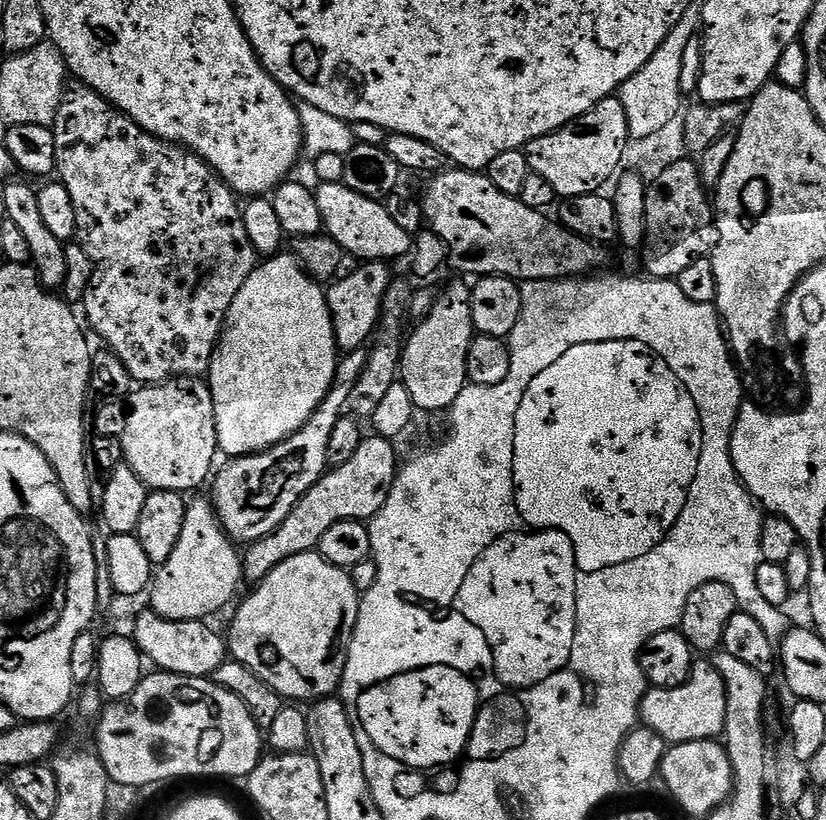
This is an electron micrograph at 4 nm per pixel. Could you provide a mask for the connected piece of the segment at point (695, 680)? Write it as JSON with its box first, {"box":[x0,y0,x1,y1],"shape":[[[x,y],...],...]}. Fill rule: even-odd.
{"box":[639,658,726,745],"shape":[[[700,658],[693,663],[692,676],[682,686],[649,687],[648,691],[644,693],[644,701],[640,704],[639,715],[646,727],[657,732],[669,745],[685,744],[695,740],[716,740],[724,736],[726,700],[726,682],[722,680],[722,675],[712,665],[711,659]]]}

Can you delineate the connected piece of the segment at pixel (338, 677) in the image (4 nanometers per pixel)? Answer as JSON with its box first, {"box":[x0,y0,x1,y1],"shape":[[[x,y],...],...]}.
{"box":[226,551,361,702],"shape":[[[319,551],[307,552],[306,554],[298,554],[294,558],[286,558],[286,562],[282,562],[282,566],[270,570],[268,577],[261,580],[251,591],[252,593],[244,601],[242,601],[243,599],[239,601],[239,604],[241,603],[240,609],[233,614],[232,625],[229,626],[228,632],[226,631],[226,643],[231,659],[242,662],[242,666],[254,670],[254,674],[258,674],[258,678],[262,678],[262,682],[266,682],[266,686],[270,686],[279,696],[283,696],[285,701],[304,702],[300,700],[308,700],[307,702],[315,702],[331,697],[339,689],[344,677],[344,667],[348,657],[348,640],[352,636],[360,609],[361,593],[356,591],[351,575],[345,569],[326,562],[326,558],[322,558]]]}

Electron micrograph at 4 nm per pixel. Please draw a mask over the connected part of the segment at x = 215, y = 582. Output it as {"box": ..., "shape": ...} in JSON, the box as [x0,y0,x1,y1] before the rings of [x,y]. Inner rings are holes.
{"box":[150,499,244,621],"shape":[[[211,499],[191,501],[174,554],[155,569],[150,589],[151,611],[167,620],[202,621],[222,611],[232,599],[237,599],[236,591],[244,580],[244,561],[235,547],[237,545],[220,527]]]}

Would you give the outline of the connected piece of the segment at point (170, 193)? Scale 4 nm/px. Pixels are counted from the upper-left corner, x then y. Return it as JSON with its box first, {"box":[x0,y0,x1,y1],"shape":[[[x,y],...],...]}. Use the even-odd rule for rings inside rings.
{"box":[54,86,258,385],"shape":[[[80,86],[77,89],[77,92],[67,93],[57,112],[54,125],[55,175],[59,183],[64,184],[66,190],[70,190],[70,198],[74,198],[74,210],[78,214],[78,243],[93,264],[92,280],[82,301],[87,327],[92,327],[108,343],[105,345],[121,360],[122,365],[126,366],[131,379],[137,385],[165,384],[168,380],[203,377],[212,365],[212,355],[216,343],[220,340],[220,332],[224,329],[226,314],[238,290],[242,290],[246,278],[250,278],[258,263],[254,246],[250,246],[250,234],[246,234],[241,201],[232,187],[222,177],[217,176],[201,156],[195,156],[179,144],[170,144],[167,140],[151,136],[149,132],[138,127],[126,113],[119,112],[109,100],[104,100],[91,88]]]}

